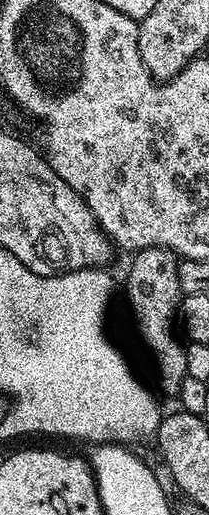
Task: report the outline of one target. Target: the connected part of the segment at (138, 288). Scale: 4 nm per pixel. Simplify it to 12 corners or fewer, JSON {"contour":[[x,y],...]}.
{"contour":[[137,250],[124,290],[161,388],[188,377],[177,255]]}

